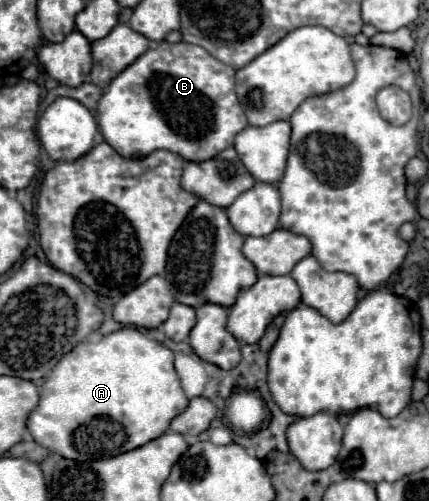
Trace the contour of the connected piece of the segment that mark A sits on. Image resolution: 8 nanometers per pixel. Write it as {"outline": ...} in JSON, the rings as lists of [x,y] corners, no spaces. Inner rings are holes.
{"outline":[[[120,328],[98,342],[80,342],[76,350],[70,350],[64,358],[60,358],[56,370],[52,370],[40,390],[40,404],[28,416],[28,430],[32,438],[50,452],[86,462],[112,458],[158,438],[166,432],[170,420],[184,412],[186,406],[188,398],[174,370],[174,352],[160,342],[146,338],[136,328]]]}

